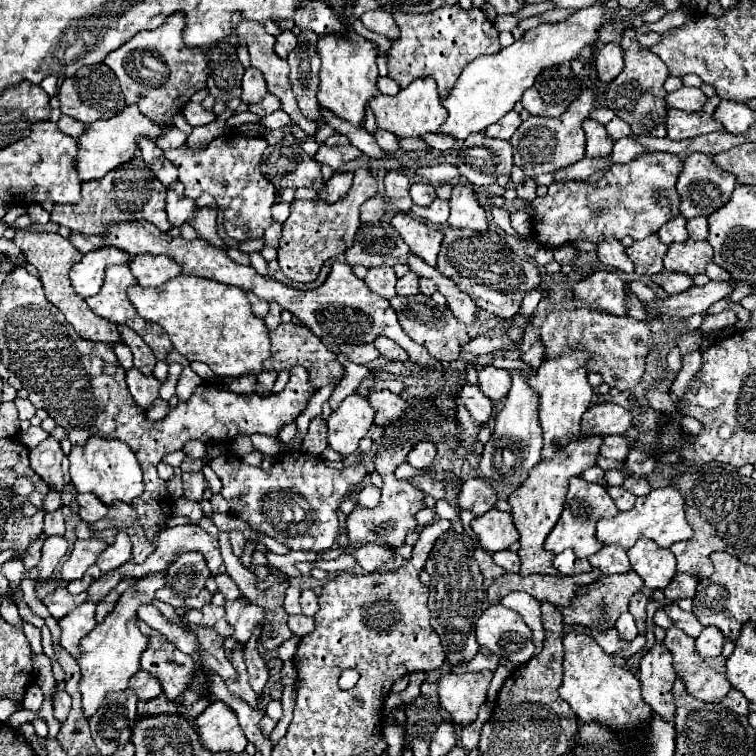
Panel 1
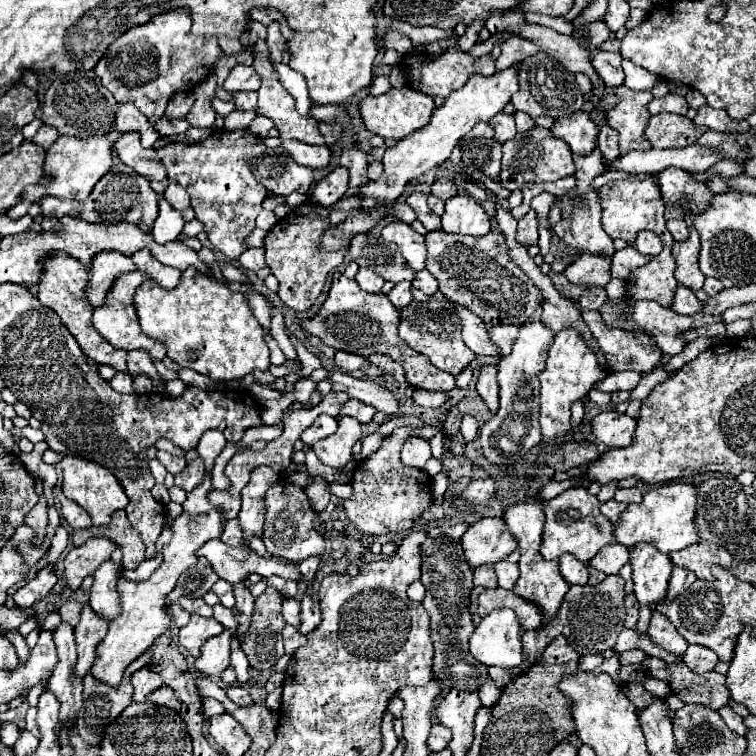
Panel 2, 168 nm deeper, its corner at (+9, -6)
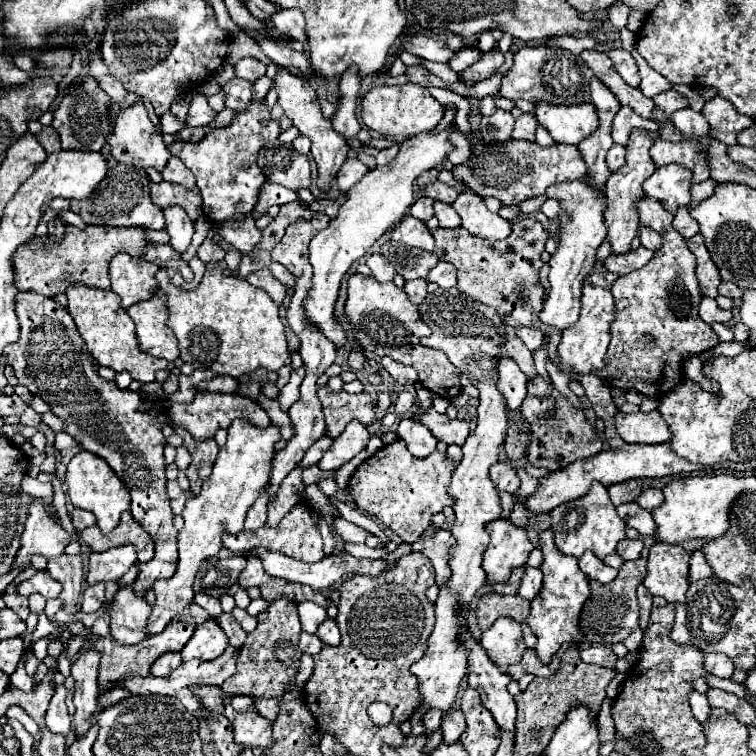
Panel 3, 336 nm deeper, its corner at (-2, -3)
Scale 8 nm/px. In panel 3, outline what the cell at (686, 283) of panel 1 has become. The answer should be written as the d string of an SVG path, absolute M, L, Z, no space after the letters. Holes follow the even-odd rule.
M703 297L701 305L699 305L699 315L701 315L701 319L703 319L705 323L709 323L709 325L715 323L715 321L727 323L727 321L733 319L731 311L721 309L721 307L715 303L715 299L709 299L709 297Z

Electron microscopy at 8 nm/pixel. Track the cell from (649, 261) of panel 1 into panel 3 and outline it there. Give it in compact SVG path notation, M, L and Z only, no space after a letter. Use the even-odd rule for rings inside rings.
M639 247L635 251L623 253L623 255L609 255L607 259L603 259L603 265L607 267L607 271L613 271L617 275L627 275L627 273L647 265L651 261L651 257L653 257L653 251Z

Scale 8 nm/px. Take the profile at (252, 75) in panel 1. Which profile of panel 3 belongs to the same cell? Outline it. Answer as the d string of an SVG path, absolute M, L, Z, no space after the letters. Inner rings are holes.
M241 59L235 63L235 75L241 79L247 79L251 83L255 83L259 77L265 75L265 65L257 59Z

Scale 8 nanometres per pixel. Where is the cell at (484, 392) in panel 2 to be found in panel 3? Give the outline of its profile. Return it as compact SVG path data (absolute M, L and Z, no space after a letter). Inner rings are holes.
M511 357L499 359L499 391L507 399L509 409L519 409L525 395L527 395L527 377L517 367L517 363Z

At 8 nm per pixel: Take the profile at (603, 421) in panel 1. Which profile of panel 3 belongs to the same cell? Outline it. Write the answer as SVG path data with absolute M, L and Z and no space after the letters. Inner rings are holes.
M649 411L649 413L617 413L615 415L615 427L621 439L627 443L639 443L639 445L657 445L671 439L669 425L661 417L661 413Z

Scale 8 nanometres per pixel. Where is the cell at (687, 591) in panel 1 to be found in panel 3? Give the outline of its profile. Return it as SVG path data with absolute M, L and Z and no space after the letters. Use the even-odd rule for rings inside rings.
M695 551L691 555L691 561L689 561L689 573L691 573L691 581L699 581L699 579L705 579L705 577L711 577L713 571L703 555L703 551Z

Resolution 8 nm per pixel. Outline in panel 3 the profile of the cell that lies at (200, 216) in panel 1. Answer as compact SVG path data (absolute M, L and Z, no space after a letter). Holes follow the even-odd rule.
M171 157L167 161L167 169L163 169L163 179L165 181L173 181L173 183L179 183L183 187L189 187L189 189L195 189L195 177L191 175L191 171L175 157Z

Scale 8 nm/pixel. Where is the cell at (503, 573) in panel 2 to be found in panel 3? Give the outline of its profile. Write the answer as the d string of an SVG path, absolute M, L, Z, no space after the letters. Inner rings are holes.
M525 567L525 575L523 575L523 581L521 581L521 587L519 587L519 595L523 599L535 599L535 595L539 595L543 587L543 575L539 569L535 567Z

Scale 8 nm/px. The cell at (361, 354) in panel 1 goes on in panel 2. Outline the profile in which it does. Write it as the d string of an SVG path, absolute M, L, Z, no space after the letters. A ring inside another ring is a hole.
M336 352L334 356L334 364L338 370L342 372L354 372L354 370L360 370L364 366L364 358L358 356L358 354L350 354L350 352Z

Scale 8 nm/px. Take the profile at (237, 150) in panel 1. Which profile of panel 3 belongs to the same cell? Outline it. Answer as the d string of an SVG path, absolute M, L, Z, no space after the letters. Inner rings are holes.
M259 77L253 83L251 107L247 107L247 111L237 111L229 127L213 129L197 143L173 141L171 145L167 145L171 155L179 157L193 171L197 187L201 189L203 195L203 213L209 221L221 223L229 217L253 213L253 207L257 203L257 193L261 185L267 181L257 165L259 149L265 143L275 141L281 133L279 121L273 121L269 107L263 105L271 85L273 81L269 77Z

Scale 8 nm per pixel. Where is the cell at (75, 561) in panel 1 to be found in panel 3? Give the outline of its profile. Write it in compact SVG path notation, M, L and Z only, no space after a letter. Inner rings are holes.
M133 545L115 547L105 553L91 553L89 557L89 573L87 583L107 583L107 581L119 581L131 565L137 563L137 551Z

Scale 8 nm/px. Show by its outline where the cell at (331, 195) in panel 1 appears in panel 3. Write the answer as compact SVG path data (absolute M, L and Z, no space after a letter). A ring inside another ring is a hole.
M349 157L349 159L343 163L343 167L341 167L339 175L337 175L337 185L339 185L341 193L347 193L367 171L369 171L369 169L361 163L361 159Z

